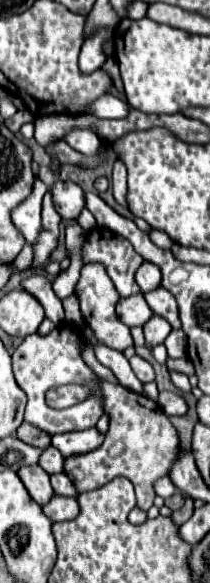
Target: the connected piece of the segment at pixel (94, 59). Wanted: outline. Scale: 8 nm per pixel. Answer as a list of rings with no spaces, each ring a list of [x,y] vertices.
[[[99,29],[95,31],[95,35],[91,35],[83,47],[81,47],[81,55],[79,55],[79,71],[81,73],[93,73],[95,69],[99,69],[105,63],[105,55],[101,51],[101,45],[105,43],[105,39],[113,37],[111,29]]]

